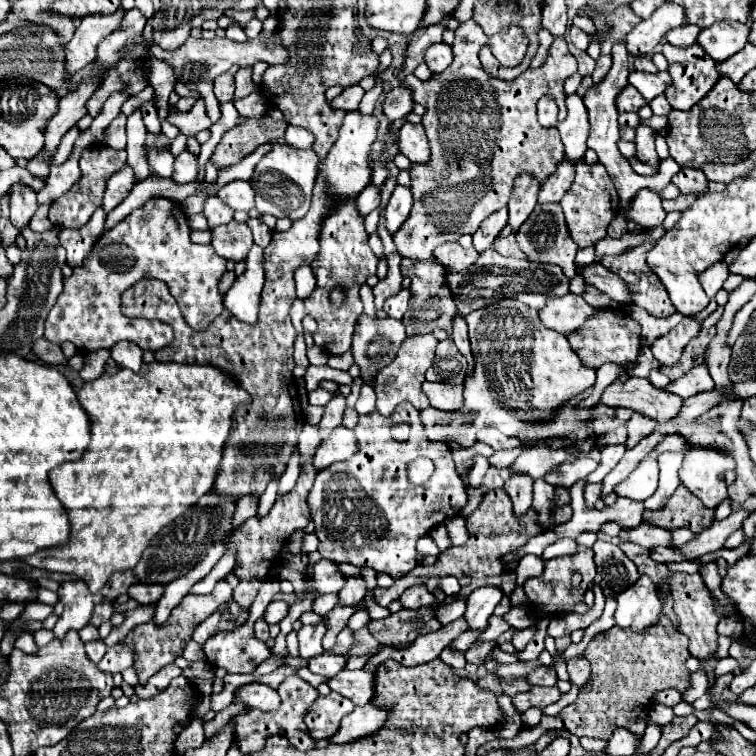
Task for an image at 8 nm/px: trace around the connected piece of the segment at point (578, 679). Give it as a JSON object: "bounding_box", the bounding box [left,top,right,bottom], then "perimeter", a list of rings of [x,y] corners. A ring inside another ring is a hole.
{"bounding_box":[567,657,589,687],"perimeter":[[[575,657],[567,663],[567,671],[569,671],[569,679],[573,685],[577,687],[587,687],[589,685],[589,661],[585,657]]]}

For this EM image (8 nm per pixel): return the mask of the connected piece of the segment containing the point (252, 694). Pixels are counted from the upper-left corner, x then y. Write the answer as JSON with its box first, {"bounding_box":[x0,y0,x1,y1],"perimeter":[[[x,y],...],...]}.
{"bounding_box":[233,683,279,711],"perimeter":[[[247,683],[235,689],[233,701],[243,703],[247,709],[261,709],[261,711],[273,711],[279,707],[277,691],[263,683]]]}

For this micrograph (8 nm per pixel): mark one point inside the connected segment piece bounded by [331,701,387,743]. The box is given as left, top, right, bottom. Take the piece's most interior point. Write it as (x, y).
(368, 719)

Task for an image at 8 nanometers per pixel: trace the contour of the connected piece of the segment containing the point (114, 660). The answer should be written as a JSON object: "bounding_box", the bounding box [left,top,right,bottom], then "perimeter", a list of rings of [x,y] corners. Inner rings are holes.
{"bounding_box":[97,643,135,673],"perimeter":[[[117,643],[113,649],[107,649],[105,657],[97,663],[97,667],[107,673],[117,673],[117,671],[131,667],[133,659],[135,659],[135,655],[131,653],[131,645]]]}

